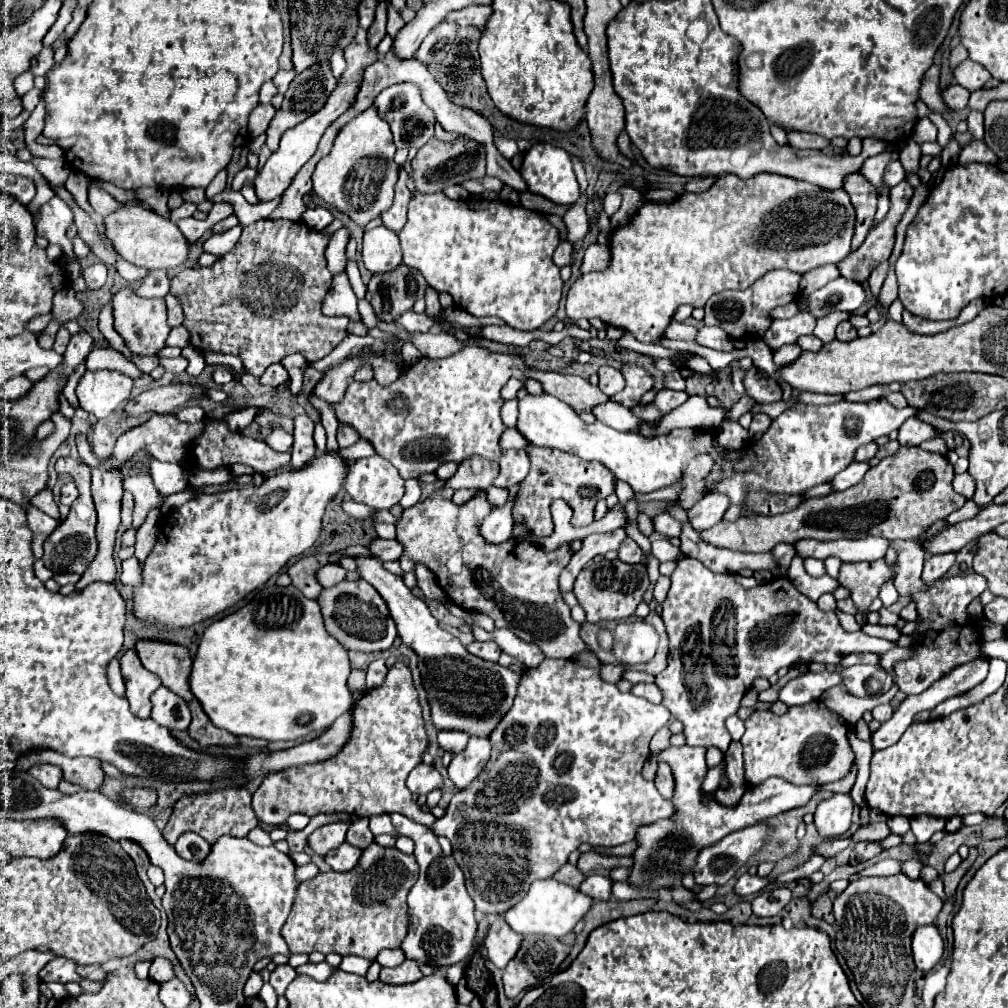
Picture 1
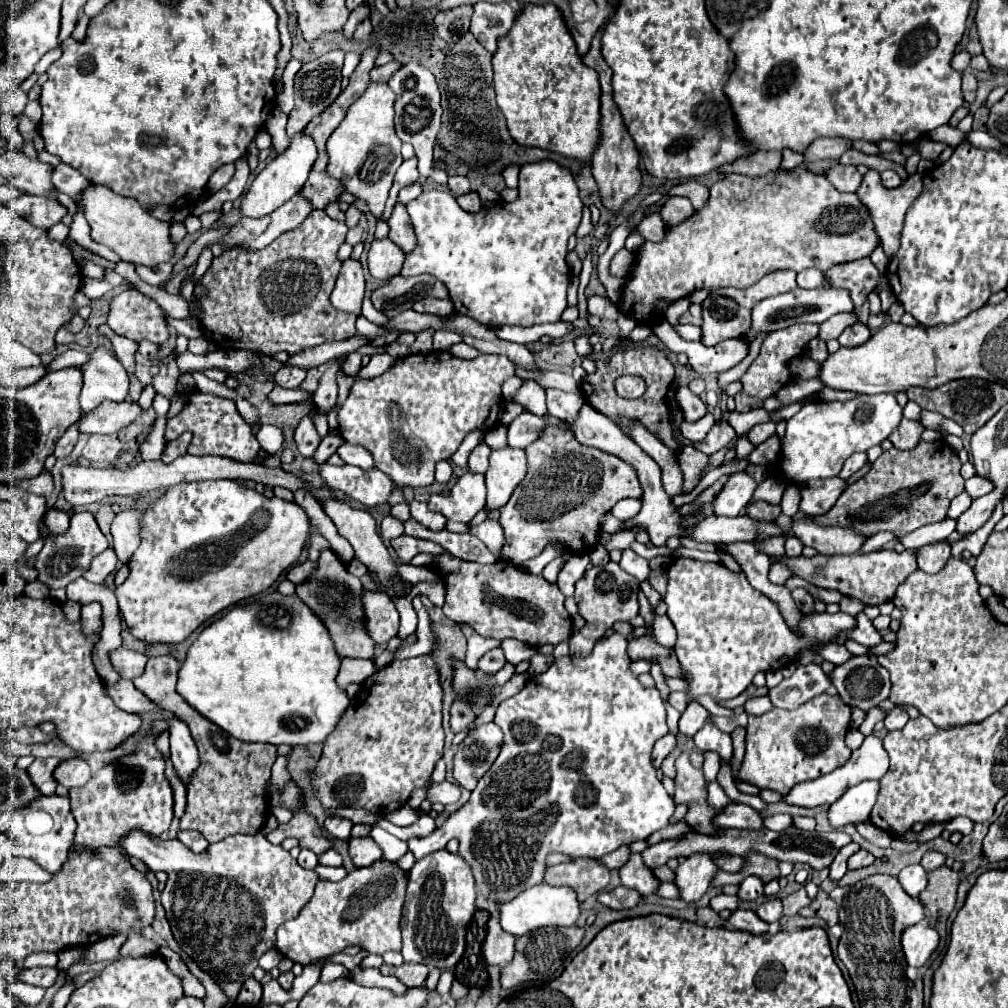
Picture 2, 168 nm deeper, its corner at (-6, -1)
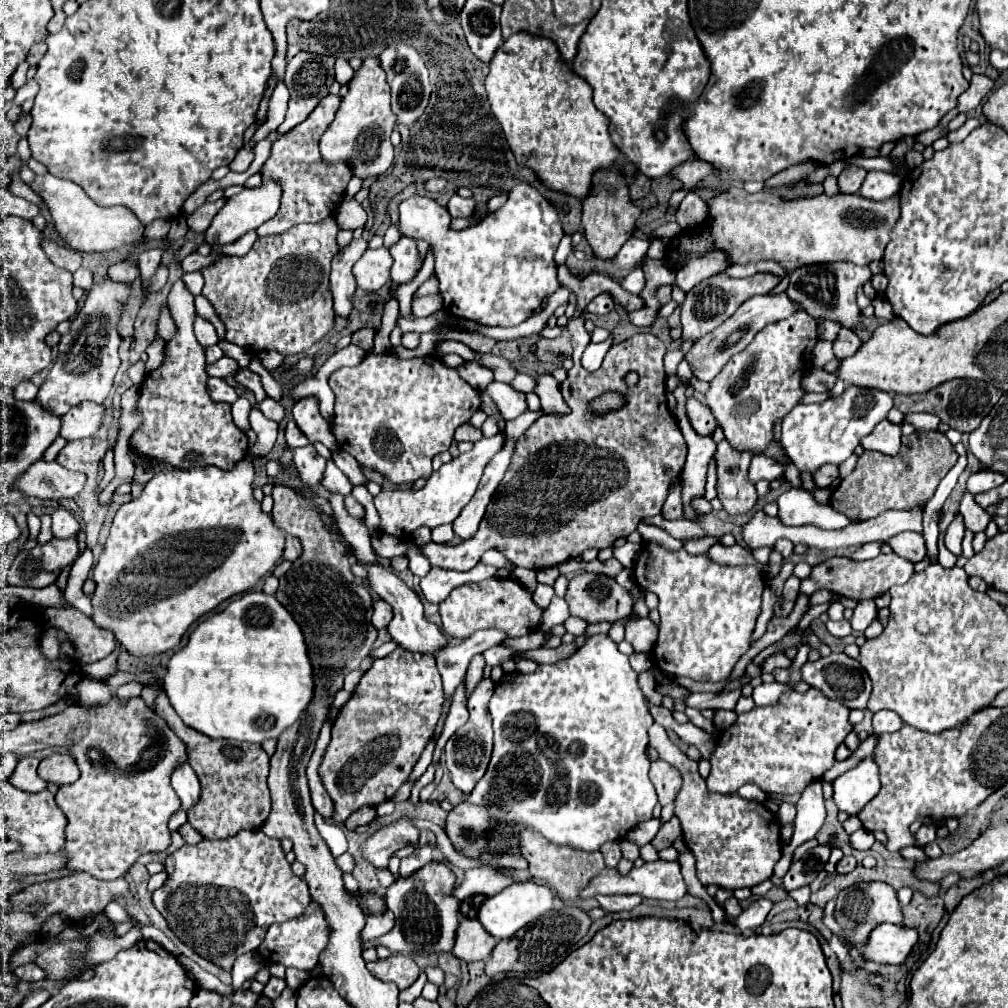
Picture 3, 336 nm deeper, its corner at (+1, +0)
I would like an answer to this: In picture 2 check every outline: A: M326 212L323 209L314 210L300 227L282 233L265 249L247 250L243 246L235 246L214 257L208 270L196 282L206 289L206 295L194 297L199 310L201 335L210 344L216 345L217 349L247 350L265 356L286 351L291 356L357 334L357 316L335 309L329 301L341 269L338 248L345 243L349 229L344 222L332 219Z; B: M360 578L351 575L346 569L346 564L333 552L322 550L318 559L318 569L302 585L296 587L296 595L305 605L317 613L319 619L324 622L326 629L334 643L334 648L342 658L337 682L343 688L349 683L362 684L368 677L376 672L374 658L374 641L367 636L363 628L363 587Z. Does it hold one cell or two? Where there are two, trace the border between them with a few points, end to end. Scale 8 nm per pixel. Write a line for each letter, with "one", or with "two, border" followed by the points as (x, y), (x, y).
A: one
B: two, border (343, 658), (345, 656), (352, 656), (373, 659)

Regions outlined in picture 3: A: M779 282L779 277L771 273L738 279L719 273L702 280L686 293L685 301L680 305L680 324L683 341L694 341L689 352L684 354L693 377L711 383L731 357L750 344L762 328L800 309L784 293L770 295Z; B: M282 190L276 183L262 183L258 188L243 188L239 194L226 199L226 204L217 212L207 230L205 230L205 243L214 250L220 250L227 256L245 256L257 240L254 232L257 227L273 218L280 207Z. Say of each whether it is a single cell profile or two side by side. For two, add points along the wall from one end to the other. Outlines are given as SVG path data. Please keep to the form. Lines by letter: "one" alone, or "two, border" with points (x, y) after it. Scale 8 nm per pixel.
A: two, border (769, 294), (753, 295), (732, 315), (694, 341)
B: two, border (254, 230), (247, 231), (233, 242), (218, 244), (213, 247)

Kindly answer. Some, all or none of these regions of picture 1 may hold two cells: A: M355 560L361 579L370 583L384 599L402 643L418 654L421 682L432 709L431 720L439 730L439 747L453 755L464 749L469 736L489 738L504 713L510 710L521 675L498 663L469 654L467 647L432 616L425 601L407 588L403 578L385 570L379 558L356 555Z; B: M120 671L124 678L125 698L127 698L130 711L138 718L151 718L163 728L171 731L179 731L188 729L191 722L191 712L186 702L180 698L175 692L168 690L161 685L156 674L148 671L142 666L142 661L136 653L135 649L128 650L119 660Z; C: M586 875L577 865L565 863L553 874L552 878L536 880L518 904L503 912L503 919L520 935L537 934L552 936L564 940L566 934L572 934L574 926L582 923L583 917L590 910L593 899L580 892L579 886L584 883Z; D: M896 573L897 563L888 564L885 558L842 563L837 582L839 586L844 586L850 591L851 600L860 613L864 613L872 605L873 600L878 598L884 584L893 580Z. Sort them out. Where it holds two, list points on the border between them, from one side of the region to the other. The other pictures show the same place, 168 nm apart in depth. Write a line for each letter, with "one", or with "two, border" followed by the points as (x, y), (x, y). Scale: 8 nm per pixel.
A: two, border (439, 731), (463, 730), (469, 735)
B: two, border (161, 685), (149, 696), (151, 716)
C: two, border (552, 878), (554, 877), (578, 889)
D: one

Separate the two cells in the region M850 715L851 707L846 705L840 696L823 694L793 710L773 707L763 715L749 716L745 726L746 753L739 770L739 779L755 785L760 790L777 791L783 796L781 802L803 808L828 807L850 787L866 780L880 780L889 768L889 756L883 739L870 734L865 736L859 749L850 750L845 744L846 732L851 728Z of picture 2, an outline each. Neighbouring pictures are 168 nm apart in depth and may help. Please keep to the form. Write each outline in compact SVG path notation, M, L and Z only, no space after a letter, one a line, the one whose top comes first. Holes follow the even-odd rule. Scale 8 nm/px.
M823 694L799 705L796 709L786 710L773 707L763 715L751 715L746 730L746 753L739 770L739 779L747 781L760 790L771 789L781 796L786 796L794 785L818 779L842 767L850 760L853 750L845 744L846 732L851 728L851 707L840 699L840 696Z
M876 735L865 736L862 746L852 752L850 760L842 767L838 767L835 771L822 775L818 779L813 779L803 783L794 785L786 796L782 797L781 802L792 806L803 808L811 807L828 807L834 803L839 797L842 797L850 787L859 785L866 780L880 780L889 768L889 756L884 748L883 739Z

